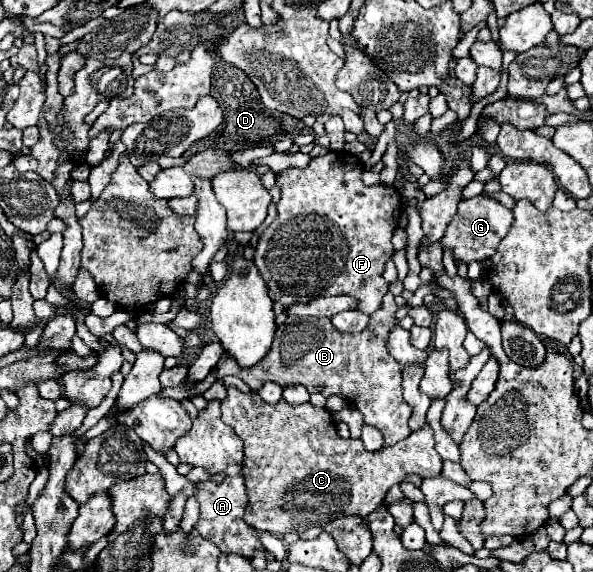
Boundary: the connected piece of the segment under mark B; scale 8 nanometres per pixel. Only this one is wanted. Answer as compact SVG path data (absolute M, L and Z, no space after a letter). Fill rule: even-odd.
M388 292L383 297L380 308L370 316L366 329L356 335L336 331L328 317L288 315L286 323L278 327L272 351L268 353L268 359L264 359L264 363L258 363L256 367L244 371L242 367L238 367L234 357L224 353L218 365L212 369L212 375L216 377L216 381L220 381L222 377L234 373L252 391L258 391L258 381L274 381L282 387L302 383L304 387L308 387L310 393L322 393L324 397L340 395L358 407L368 425L374 425L382 431L386 447L394 445L412 433L408 427L412 407L402 399L400 367L396 367L396 361L392 359L392 355L388 355L386 348L388 335L398 323L396 311L398 305L394 295Z

